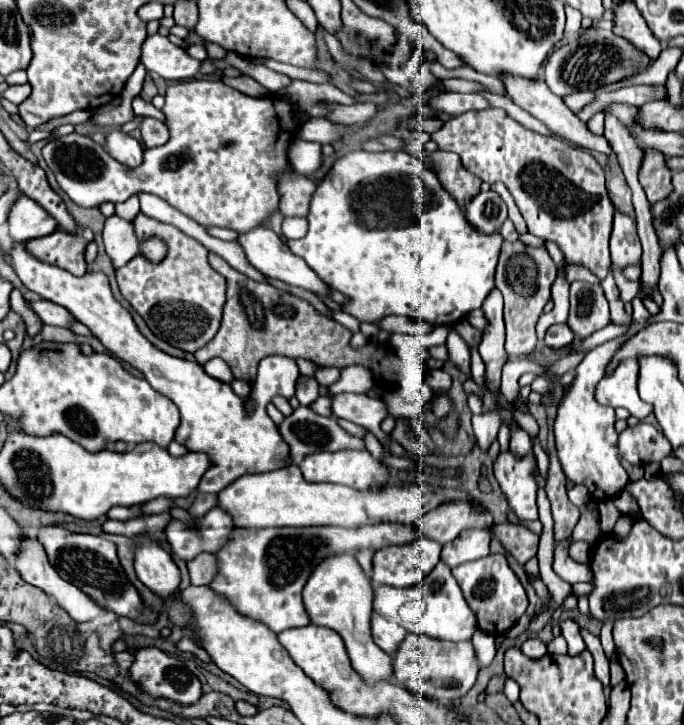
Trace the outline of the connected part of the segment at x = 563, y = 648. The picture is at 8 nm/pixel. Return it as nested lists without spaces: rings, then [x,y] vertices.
[[[562,635],[554,638],[547,646],[548,653],[553,653],[554,655],[566,655],[567,654],[567,644]]]

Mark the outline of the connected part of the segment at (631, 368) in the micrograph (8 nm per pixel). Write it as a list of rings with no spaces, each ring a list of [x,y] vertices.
[[[621,359],[621,363],[607,373],[595,387],[595,399],[601,405],[625,407],[633,417],[645,419],[651,413],[651,407],[639,399],[637,393],[637,361]]]

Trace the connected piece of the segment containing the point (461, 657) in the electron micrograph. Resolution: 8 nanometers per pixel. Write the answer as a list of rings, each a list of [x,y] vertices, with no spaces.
[[[407,633],[393,657],[393,677],[397,679],[397,683],[431,699],[461,699],[473,687],[477,671],[479,663],[475,657],[475,649],[469,641],[451,643]]]

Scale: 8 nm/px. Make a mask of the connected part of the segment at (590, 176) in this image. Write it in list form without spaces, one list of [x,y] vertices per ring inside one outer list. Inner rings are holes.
[[[503,109],[467,111],[445,121],[431,139],[441,149],[431,153],[437,165],[437,177],[461,207],[465,207],[469,197],[479,193],[481,179],[501,181],[513,195],[531,235],[555,241],[567,265],[583,265],[599,279],[609,275],[613,203],[605,189],[603,169],[587,151],[573,149],[561,137],[545,137],[529,131]]]

